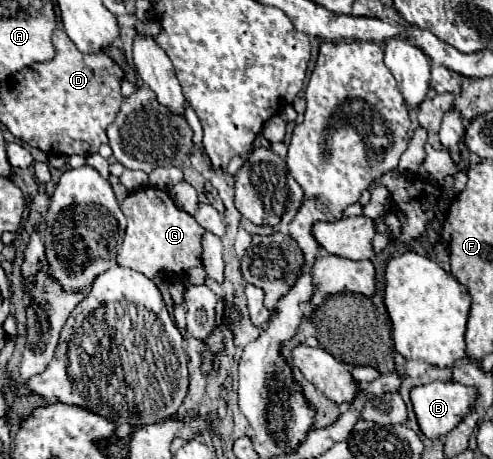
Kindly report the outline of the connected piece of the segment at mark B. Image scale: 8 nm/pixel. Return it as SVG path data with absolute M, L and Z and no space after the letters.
M434 381L430 385L422 385L422 387L414 387L410 391L410 399L412 399L412 407L420 425L420 431L428 437L428 439L444 439L446 433L450 429L454 429L454 425L458 425L458 421L462 421L462 417L466 413L470 413L470 407L476 401L476 391L472 387L460 385L460 383L442 383L442 381Z

